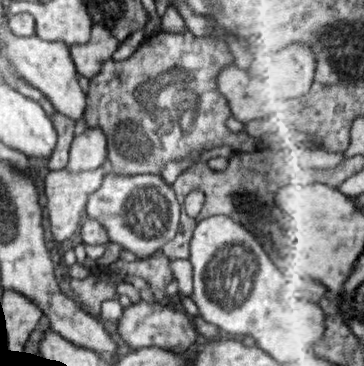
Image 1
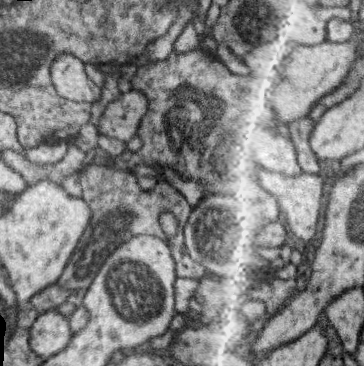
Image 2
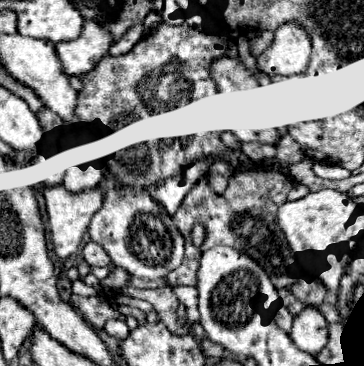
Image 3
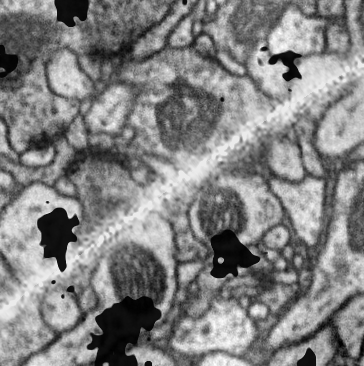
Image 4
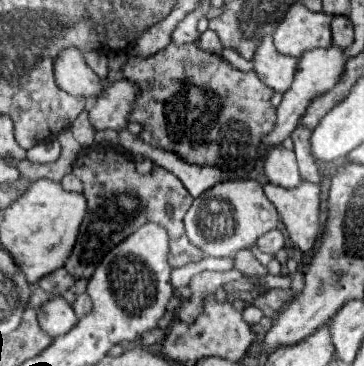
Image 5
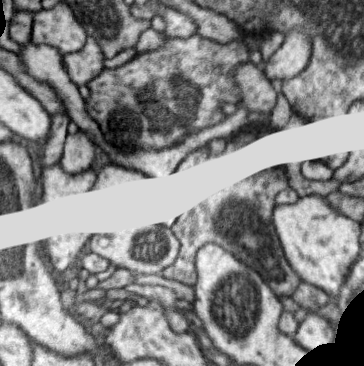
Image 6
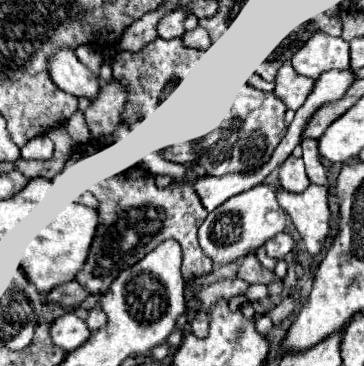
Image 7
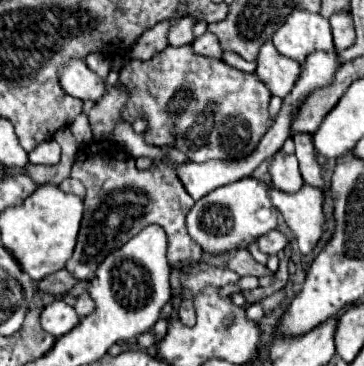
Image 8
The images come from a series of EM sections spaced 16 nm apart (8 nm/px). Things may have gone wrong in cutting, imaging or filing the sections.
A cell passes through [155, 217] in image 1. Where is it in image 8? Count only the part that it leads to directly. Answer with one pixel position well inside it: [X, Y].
[243, 211]

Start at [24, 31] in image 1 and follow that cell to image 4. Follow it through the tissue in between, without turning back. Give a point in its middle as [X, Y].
[337, 36]

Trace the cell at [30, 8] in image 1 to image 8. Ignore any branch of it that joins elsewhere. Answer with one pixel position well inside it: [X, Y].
[306, 33]

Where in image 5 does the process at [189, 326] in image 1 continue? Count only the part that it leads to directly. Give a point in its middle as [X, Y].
[220, 331]

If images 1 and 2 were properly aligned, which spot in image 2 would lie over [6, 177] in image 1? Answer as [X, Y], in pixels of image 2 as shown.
[361, 180]

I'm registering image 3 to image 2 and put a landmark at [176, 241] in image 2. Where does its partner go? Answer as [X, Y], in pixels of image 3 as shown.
[192, 252]

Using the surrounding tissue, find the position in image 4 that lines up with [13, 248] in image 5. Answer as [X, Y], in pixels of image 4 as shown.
[8, 253]

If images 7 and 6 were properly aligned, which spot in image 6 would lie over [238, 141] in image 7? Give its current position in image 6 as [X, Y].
[143, 114]

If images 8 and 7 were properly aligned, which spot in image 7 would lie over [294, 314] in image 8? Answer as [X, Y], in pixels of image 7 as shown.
[302, 325]

